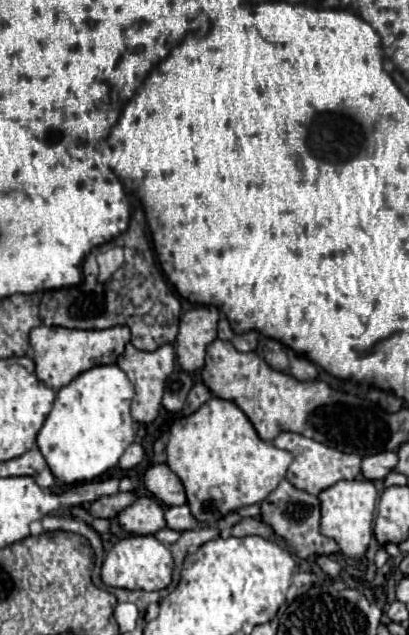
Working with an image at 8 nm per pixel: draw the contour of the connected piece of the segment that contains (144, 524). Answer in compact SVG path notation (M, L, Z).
M140 496L134 504L118 514L118 524L124 532L156 534L166 526L164 506L152 496Z

